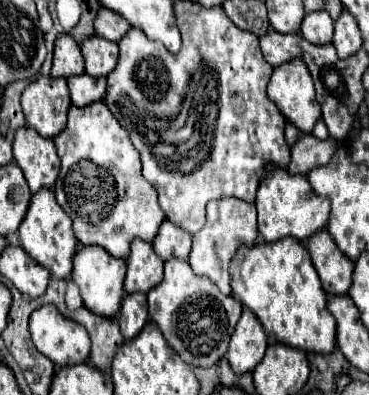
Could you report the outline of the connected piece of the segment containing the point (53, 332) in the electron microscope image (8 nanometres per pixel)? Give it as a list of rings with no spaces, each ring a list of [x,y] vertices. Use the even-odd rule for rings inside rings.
[[[44,305],[32,313],[30,333],[36,349],[58,367],[88,361],[90,337],[86,329],[66,319],[54,305]]]

